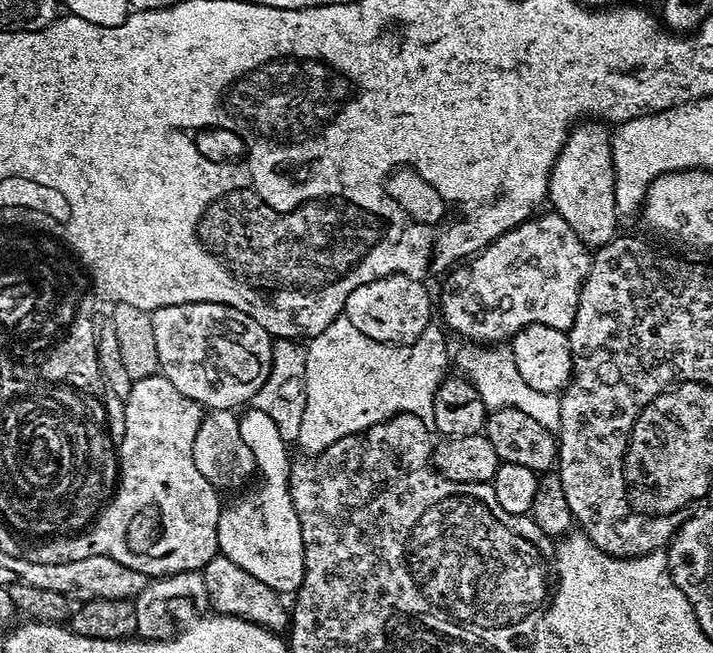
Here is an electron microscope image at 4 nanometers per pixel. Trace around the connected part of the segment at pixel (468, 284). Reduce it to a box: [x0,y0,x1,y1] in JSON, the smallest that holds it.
[438,214,590,342]

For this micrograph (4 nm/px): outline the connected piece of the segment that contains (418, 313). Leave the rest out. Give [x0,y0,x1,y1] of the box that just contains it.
[343,276,438,342]

